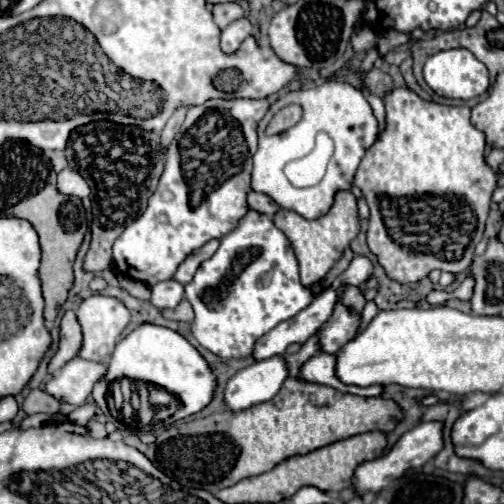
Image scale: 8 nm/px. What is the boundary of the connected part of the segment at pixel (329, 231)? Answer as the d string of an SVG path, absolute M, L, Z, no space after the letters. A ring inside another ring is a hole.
M338 191L334 195L334 203L326 215L320 219L304 219L296 211L286 211L280 209L274 215L274 225L288 237L298 265L300 265L300 279L302 285L310 287L318 283L330 269L332 265L340 259L342 251L350 245L350 241L358 235L358 207L356 207L356 197L350 191Z

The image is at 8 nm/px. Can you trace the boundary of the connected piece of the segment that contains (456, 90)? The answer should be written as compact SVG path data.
M466 49L432 55L424 63L424 79L438 95L452 99L474 99L490 87L484 63Z

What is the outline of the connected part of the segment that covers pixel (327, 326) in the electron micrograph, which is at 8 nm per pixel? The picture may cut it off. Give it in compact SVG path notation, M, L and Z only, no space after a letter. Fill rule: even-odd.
M342 285L338 289L338 299L336 299L336 307L330 315L330 319L324 323L324 327L320 327L316 333L320 337L320 353L336 353L346 341L350 341L362 321L360 313L354 313L350 307L346 307L342 303L342 293L344 293L346 285Z

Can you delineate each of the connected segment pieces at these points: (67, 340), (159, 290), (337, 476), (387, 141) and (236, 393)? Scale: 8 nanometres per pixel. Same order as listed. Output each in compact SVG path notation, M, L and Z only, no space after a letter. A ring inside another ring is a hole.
M66 311L60 321L60 345L52 359L48 361L48 373L56 373L64 363L68 363L72 357L78 355L78 349L82 347L82 329L76 321L74 311Z
M172 279L168 281L162 281L162 283L156 283L152 287L152 297L150 297L150 303L156 307L156 309L172 309L180 303L180 299L184 297L184 287Z
M370 431L362 435L348 437L344 441L320 447L306 455L296 455L292 459L286 459L284 463L276 465L272 471L242 479L240 483L220 489L216 497L224 503L280 503L286 497L292 497L300 487L318 487L320 491L342 491L346 487L352 487L354 481L354 469L368 459L376 459L386 449L386 435L382 431Z
M396 87L392 91L388 91L382 97L384 105L386 105L386 129L378 135L376 143L366 151L364 159L360 161L360 167L354 175L354 185L362 189L362 195L370 207L370 227L368 227L368 247L370 251L378 257L380 265L386 269L386 273L390 275L390 279L398 281L398 283L412 283L412 281L420 281L424 279L432 269L440 269L440 271L448 271L448 273L460 273L464 269L468 269L472 265L472 257L474 257L474 247L482 237L484 231L484 223L490 211L490 197L496 189L496 179L498 173L494 169L490 169L484 163L484 147L486 147L486 139L484 133L478 131L472 123L470 123L470 109L466 105L438 105L434 101L424 101L422 97L418 97L412 89L408 87ZM448 207L452 209L452 223L442 223L446 219L442 219L442 211L436 213L438 209Z
M282 357L258 361L238 371L224 389L224 405L230 411L244 411L258 403L270 401L288 377Z

